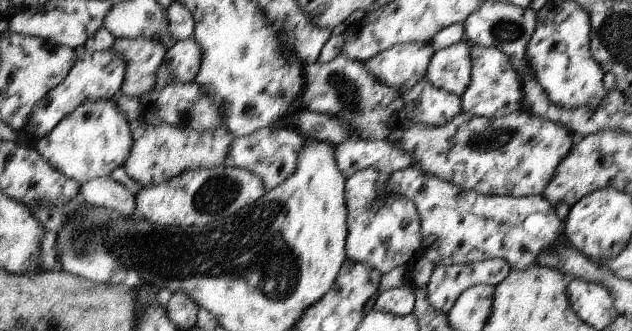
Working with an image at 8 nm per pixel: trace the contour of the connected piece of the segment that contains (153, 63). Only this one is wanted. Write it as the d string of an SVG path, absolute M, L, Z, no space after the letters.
M137 37L136 39L115 39L112 49L122 55L126 61L125 81L121 95L139 100L144 93L154 91L156 73L162 65L167 46L154 37Z

